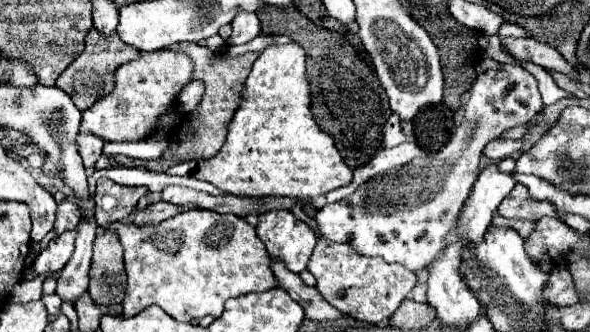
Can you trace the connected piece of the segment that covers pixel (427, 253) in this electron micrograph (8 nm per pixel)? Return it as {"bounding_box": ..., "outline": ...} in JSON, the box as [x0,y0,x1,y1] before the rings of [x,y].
{"bounding_box":[314,64,544,272],"outline":[[[504,64],[500,70],[488,70],[486,74],[480,74],[470,88],[470,98],[464,106],[466,110],[464,122],[456,128],[452,140],[440,152],[436,152],[436,158],[428,158],[420,162],[412,160],[410,164],[394,168],[380,178],[372,178],[370,182],[366,182],[366,186],[360,186],[360,190],[356,190],[352,196],[324,206],[314,216],[320,234],[332,242],[344,242],[354,246],[358,254],[380,256],[388,264],[396,262],[412,272],[420,272],[442,250],[442,238],[460,216],[464,200],[468,198],[468,192],[472,190],[472,184],[476,180],[478,160],[482,156],[484,146],[496,140],[504,130],[532,120],[542,110],[542,106],[544,104],[538,92],[538,82],[522,66]]]}

